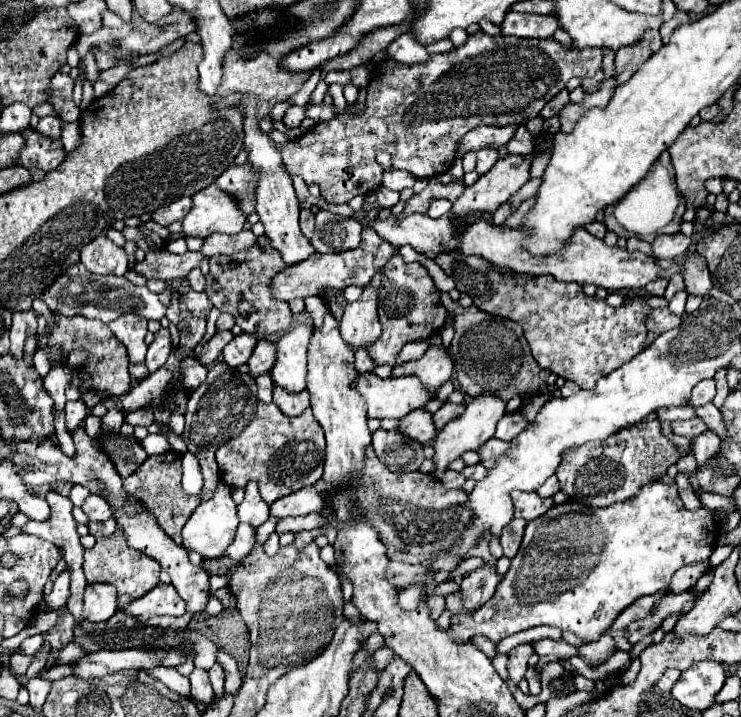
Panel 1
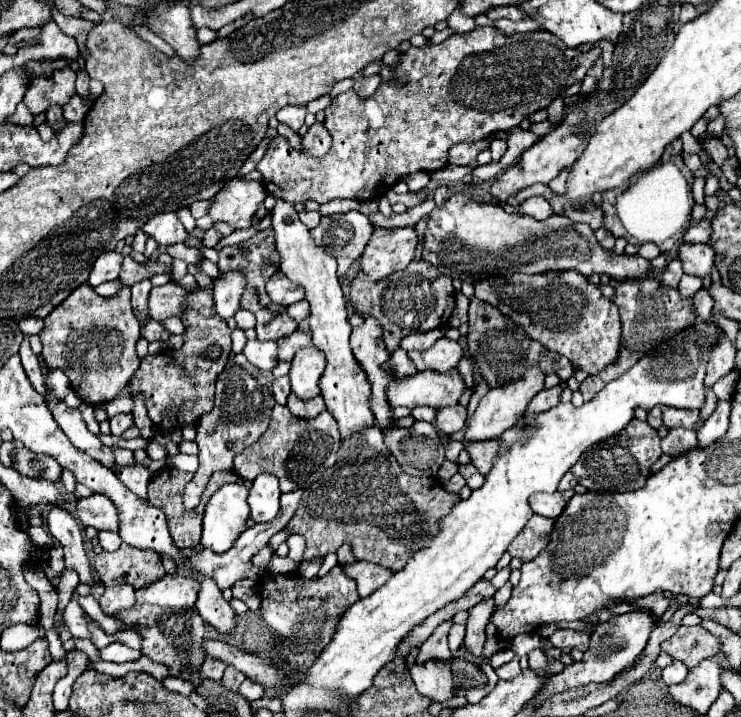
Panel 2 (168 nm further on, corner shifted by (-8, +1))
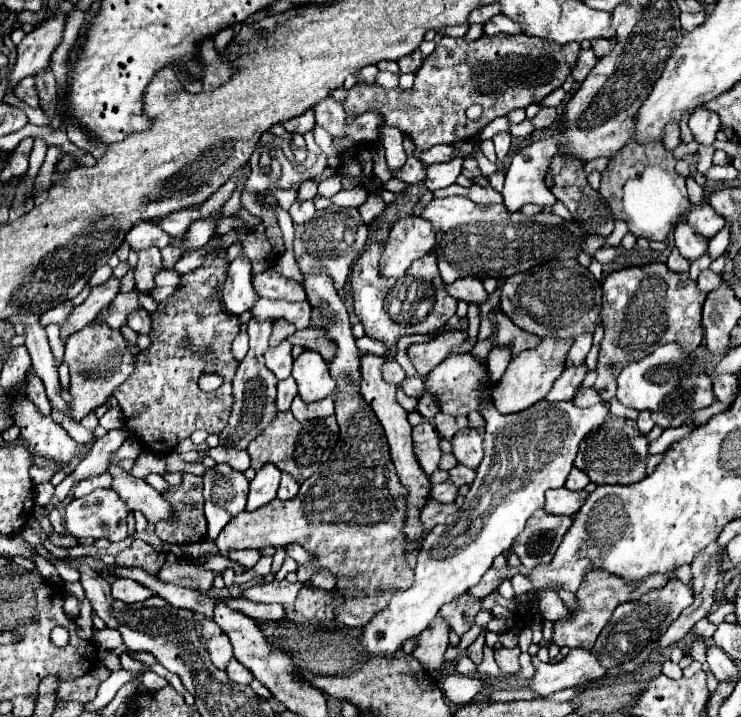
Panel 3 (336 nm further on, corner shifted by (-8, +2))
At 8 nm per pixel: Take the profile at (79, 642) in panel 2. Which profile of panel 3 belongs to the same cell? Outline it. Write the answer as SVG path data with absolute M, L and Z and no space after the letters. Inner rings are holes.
M151 671L140 674L137 676L137 680L140 681L143 684L145 690L150 691L150 693L158 691L168 685L168 682L165 678Z

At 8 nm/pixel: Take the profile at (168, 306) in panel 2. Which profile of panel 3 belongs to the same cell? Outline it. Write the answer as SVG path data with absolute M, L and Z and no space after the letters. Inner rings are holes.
M130 291L130 293L118 293L116 299L110 303L108 309L104 309L96 321L106 321L110 327L120 329L126 325L130 313L138 311L140 303L138 303L138 293Z

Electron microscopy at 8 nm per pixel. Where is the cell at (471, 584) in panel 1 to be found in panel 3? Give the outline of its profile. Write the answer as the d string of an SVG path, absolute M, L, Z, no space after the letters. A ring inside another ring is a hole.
M482 631L480 635L478 635L478 639L466 649L466 655L478 665L480 661L482 661L482 649L484 649L484 635L486 635L486 631Z

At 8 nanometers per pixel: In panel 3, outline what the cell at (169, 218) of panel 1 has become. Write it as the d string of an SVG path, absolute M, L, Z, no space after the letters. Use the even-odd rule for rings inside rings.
M138 221L130 233L126 233L126 241L130 243L132 249L146 249L150 245L156 245L158 249L164 249L172 243L172 235L168 235L158 223L152 221Z

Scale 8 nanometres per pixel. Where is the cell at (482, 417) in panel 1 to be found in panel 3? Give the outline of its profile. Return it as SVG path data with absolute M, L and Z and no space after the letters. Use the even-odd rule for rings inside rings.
M542 339L542 345L538 345L538 349L530 349L526 353L520 353L518 357L514 357L510 361L506 373L502 375L502 379L492 387L492 403L494 403L494 407L500 409L502 415L510 415L510 413L524 411L530 405L544 399L546 393L550 391L552 383L564 371L564 359L566 359L566 353L568 353L570 345L572 345L572 341Z

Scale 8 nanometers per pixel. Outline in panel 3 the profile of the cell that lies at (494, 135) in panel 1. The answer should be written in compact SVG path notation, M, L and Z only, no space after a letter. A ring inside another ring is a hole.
M436 145L434 149L422 153L422 161L426 165L434 165L434 163L446 163L454 157L454 147L452 145Z

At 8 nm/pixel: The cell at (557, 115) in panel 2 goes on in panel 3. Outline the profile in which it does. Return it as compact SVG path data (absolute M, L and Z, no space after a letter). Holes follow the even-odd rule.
M542 107L538 115L532 119L532 123L536 129L548 129L556 123L556 119L558 119L558 111L554 107Z

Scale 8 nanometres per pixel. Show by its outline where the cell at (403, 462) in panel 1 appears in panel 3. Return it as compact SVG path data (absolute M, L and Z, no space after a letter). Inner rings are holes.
M424 421L412 429L412 439L414 439L414 455L426 477L430 477L438 469L442 457L440 435L436 433L432 423Z

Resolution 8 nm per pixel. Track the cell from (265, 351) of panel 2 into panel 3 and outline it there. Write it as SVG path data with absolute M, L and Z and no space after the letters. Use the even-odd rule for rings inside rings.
M282 341L278 347L270 347L264 353L266 367L276 375L276 379L290 377L290 371L292 371L292 355L290 355L290 351L292 351L290 343Z

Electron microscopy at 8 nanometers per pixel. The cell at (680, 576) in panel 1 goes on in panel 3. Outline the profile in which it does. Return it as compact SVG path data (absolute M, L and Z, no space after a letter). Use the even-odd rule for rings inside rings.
M590 569L590 573L586 573L586 581L582 581L582 589L578 589L578 593L576 593L580 607L574 611L574 615L570 619L554 623L554 637L552 637L552 641L558 647L592 649L596 637L600 635L600 631L604 629L604 625L610 619L612 611L620 603L636 601L648 591L662 589L666 583L668 583L666 577L648 577L646 581L638 581L638 585L626 585L626 581L618 581L618 577L614 577L610 573L602 573L602 569Z

